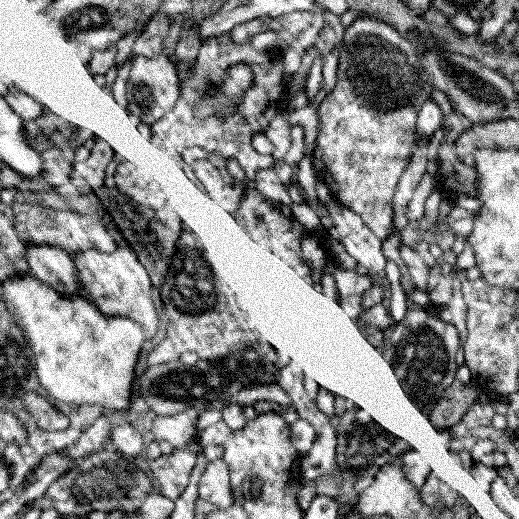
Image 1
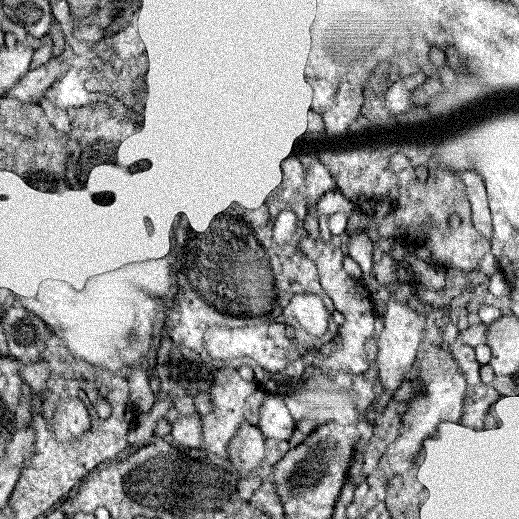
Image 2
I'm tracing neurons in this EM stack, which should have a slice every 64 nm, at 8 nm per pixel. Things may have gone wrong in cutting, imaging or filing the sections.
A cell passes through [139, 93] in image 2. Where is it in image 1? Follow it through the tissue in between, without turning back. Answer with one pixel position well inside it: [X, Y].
[101, 63]

